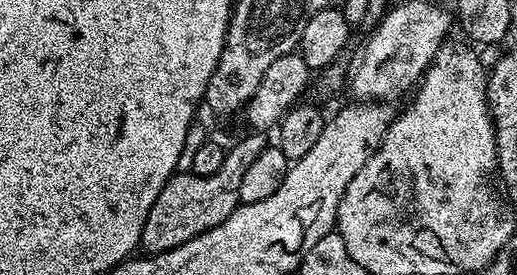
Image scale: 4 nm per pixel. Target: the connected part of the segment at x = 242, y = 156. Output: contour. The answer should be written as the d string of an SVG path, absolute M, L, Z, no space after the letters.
M250 134L233 149L227 151L224 166L215 176L196 176L193 174L175 174L160 190L160 198L152 206L148 218L144 222L141 247L147 253L167 252L176 246L184 246L192 238L220 226L238 209L240 178L244 178L244 170L262 153L264 141L261 135Z

